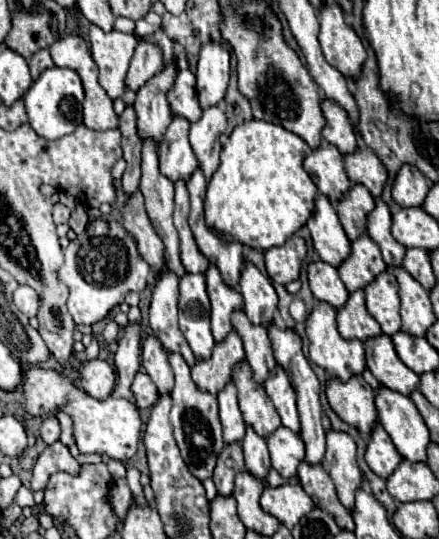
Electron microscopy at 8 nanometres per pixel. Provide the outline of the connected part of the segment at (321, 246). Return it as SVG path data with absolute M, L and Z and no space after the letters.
M318 195L314 217L306 225L310 229L312 243L320 259L332 267L340 267L342 261L350 255L352 245L346 233L342 231L334 205L328 197Z

